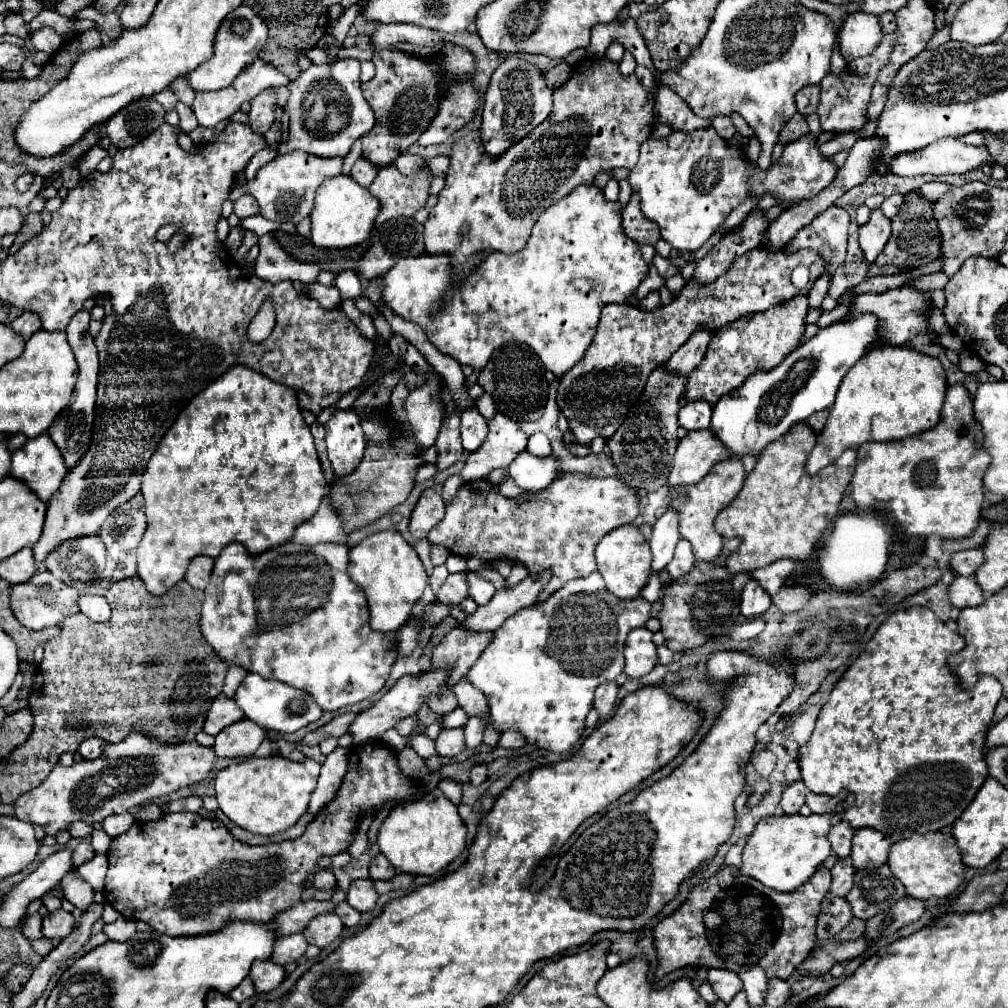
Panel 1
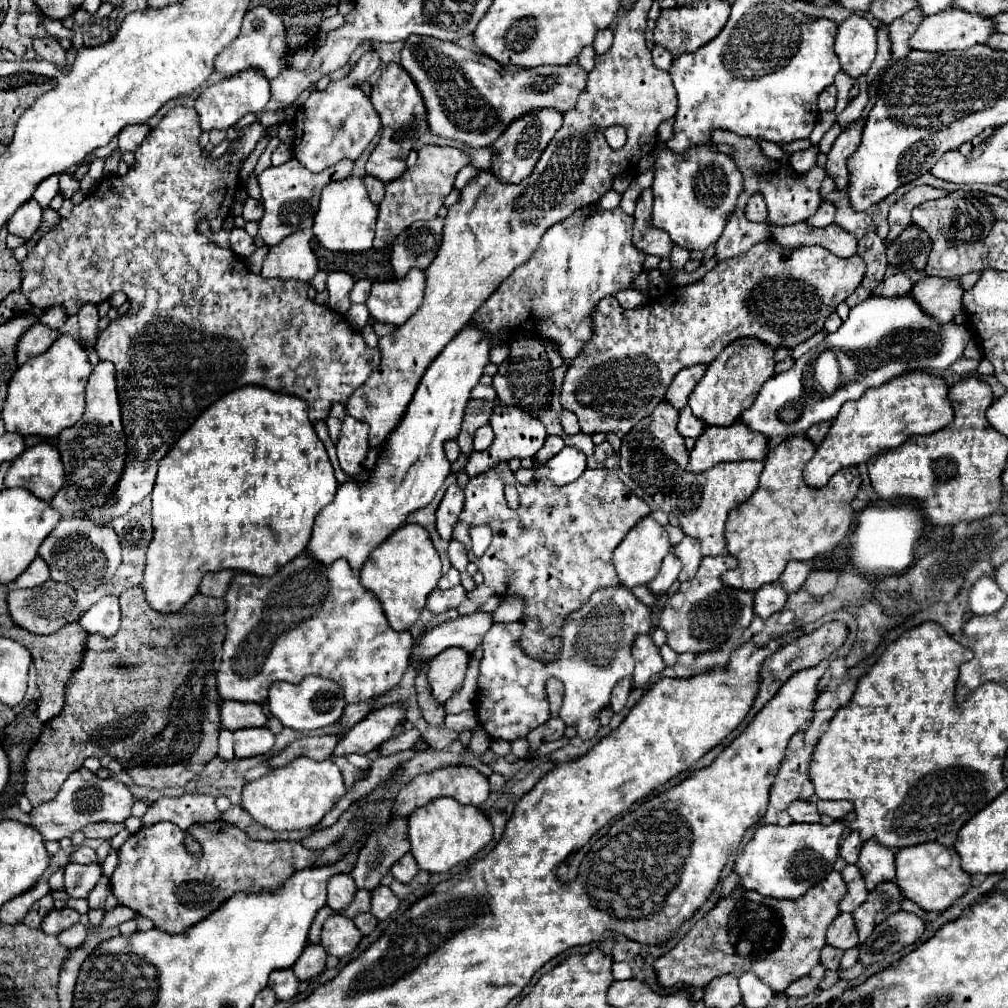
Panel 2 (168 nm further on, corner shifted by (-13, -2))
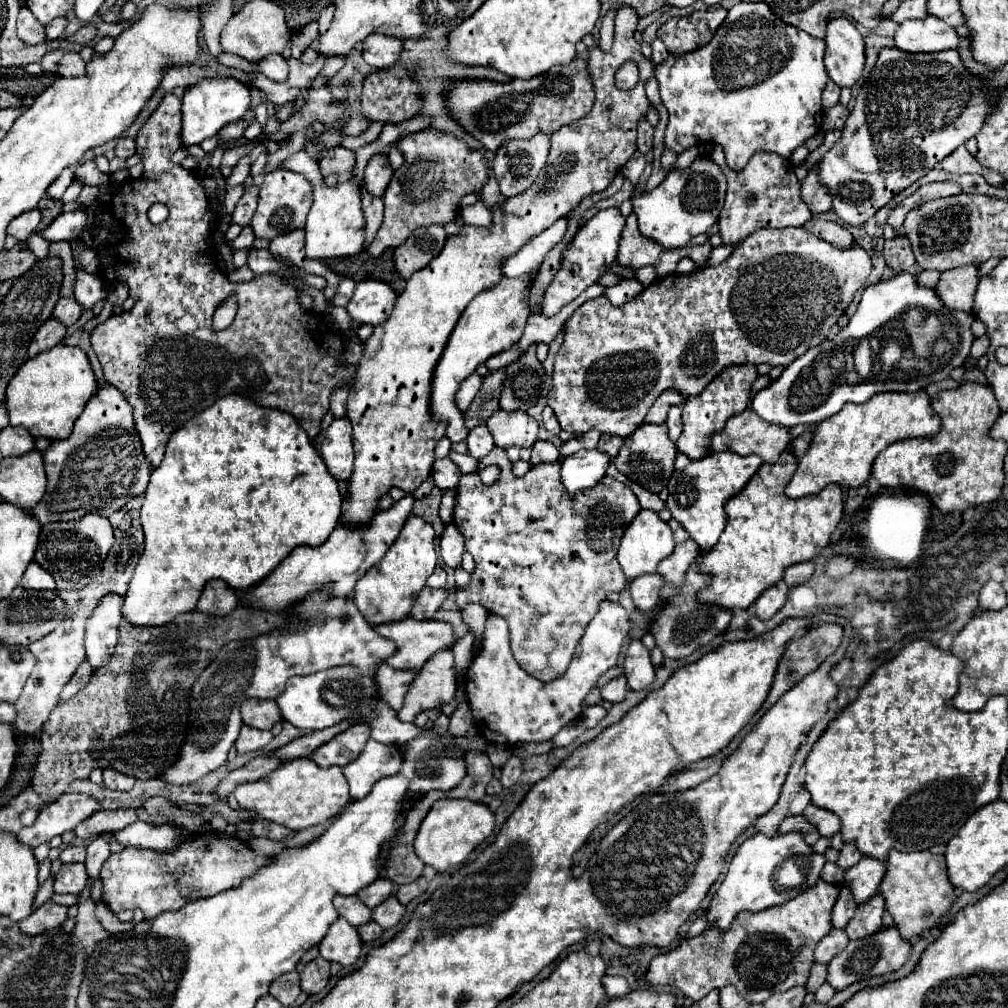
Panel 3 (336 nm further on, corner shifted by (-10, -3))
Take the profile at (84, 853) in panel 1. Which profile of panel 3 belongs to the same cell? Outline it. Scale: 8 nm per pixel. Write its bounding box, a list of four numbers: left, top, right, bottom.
[60,846,86,862]

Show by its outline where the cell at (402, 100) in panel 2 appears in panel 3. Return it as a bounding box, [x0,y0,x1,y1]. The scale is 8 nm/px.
[364,154,394,196]

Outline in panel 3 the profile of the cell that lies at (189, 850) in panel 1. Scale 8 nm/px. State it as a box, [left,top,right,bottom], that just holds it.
[100,830,272,920]

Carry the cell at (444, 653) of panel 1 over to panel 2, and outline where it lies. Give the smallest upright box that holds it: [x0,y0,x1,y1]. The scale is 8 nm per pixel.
[427,647,469,703]

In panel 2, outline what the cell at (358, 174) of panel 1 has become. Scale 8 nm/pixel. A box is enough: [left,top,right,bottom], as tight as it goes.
[365,175,385,205]

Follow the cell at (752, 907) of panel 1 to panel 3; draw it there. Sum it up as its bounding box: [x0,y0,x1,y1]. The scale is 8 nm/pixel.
[646,878,840,1002]

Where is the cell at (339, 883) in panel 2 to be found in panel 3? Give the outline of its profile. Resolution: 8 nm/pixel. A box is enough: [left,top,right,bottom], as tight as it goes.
[334,896,370,926]

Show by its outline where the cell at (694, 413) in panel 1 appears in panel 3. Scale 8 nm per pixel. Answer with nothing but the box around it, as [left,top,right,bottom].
[666,406,684,442]

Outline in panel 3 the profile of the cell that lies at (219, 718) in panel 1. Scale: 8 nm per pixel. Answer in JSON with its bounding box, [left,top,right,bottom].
[240,698,282,730]

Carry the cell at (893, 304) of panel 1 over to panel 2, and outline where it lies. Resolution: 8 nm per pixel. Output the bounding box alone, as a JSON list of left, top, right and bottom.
[911,277,963,323]

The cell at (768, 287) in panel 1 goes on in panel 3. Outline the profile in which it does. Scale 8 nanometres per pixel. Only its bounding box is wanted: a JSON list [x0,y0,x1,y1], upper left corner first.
[548,228,872,438]

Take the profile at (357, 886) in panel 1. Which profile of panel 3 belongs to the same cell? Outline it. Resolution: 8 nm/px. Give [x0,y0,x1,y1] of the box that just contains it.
[372,896,404,930]

